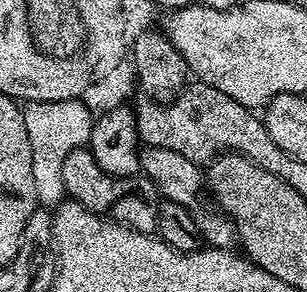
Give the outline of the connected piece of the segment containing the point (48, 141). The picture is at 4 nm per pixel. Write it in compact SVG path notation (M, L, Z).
M73 100L28 102L23 109L26 129L29 131L30 150L33 151L33 181L36 200L45 207L58 206L66 196L62 164L69 151L84 148L91 140L94 125L85 101Z

